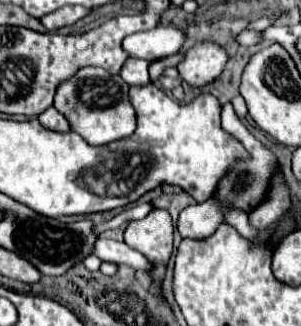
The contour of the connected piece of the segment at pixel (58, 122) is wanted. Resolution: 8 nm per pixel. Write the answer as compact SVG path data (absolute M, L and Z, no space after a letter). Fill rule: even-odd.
M54 107L46 109L44 113L38 115L38 121L46 127L46 129L52 129L52 131L70 131L70 125L68 125L68 119L56 111Z

